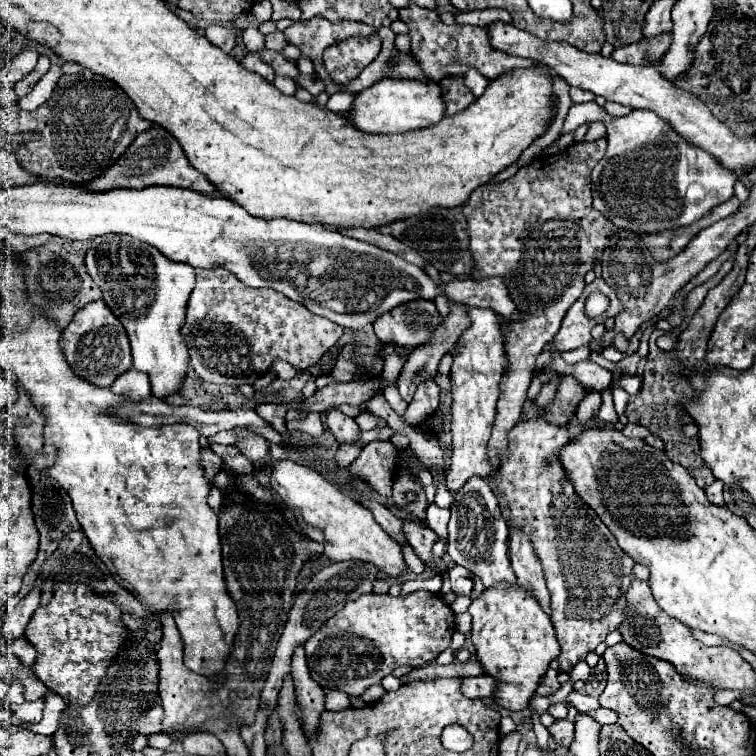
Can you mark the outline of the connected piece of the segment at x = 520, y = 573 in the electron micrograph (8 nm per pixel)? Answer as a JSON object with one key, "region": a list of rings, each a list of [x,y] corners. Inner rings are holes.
{"region":[[[515,528],[511,530],[509,558],[511,558],[511,566],[515,570],[515,576],[517,576],[517,584],[521,588],[527,588],[527,592],[531,592],[539,600],[539,606],[547,614],[551,614],[551,600],[549,600],[549,590],[545,586],[541,562],[535,556],[535,550],[533,550],[533,544],[529,542],[529,538],[523,536]]]}

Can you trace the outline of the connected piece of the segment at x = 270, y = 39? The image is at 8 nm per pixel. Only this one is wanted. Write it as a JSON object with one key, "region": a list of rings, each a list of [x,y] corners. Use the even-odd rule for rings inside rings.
{"region":[[[273,32],[265,38],[265,48],[269,48],[269,50],[281,52],[285,46],[287,46],[287,38],[283,36],[283,32]]]}

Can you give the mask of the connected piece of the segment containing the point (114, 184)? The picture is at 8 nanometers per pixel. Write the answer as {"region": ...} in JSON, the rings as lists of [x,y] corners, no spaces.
{"region":[[[153,124],[147,132],[141,132],[135,142],[127,148],[127,152],[111,166],[101,178],[95,178],[93,182],[87,184],[91,190],[111,190],[111,188],[147,188],[147,186],[177,186],[177,188],[187,188],[195,190],[201,194],[213,194],[215,186],[201,174],[197,172],[189,160],[185,158],[179,142],[161,126]]]}

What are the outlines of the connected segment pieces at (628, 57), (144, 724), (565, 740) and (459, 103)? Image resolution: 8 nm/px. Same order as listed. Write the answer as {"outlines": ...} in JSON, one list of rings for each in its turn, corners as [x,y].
{"outlines":[[[[661,34],[651,40],[629,44],[627,48],[617,48],[613,52],[613,60],[625,64],[655,64],[667,52],[669,44],[671,44],[671,34]]],[[[149,708],[135,724],[135,732],[139,734],[155,734],[161,732],[161,718],[163,718],[163,708]]],[[[559,720],[559,722],[553,722],[549,726],[549,734],[553,736],[553,740],[561,746],[569,746],[571,740],[573,740],[573,724],[569,720]]],[[[459,76],[441,80],[441,88],[443,88],[445,106],[447,106],[445,116],[453,116],[453,114],[465,110],[475,100],[475,96],[471,96],[469,88],[463,84],[463,78],[459,78]]]]}

